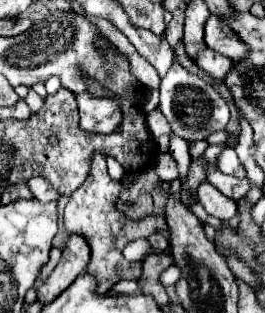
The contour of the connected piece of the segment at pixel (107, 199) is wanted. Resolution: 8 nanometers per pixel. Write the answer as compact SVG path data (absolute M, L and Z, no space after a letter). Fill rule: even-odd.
M94 153L88 179L82 183L82 187L78 187L74 191L74 195L70 195L70 201L64 209L66 233L68 235L72 235L72 233L82 235L90 247L90 263L86 267L86 273L90 273L96 279L96 293L98 295L106 295L116 281L138 279L140 263L126 261L122 255L122 249L126 247L126 243L136 241L138 237L148 237L156 229L162 229L162 234L168 243L170 242L168 225L162 215L150 215L140 221L132 221L132 219L126 219L120 211L116 211L114 205L116 205L116 199L120 193L120 183L110 179L104 159L106 157L102 153Z

